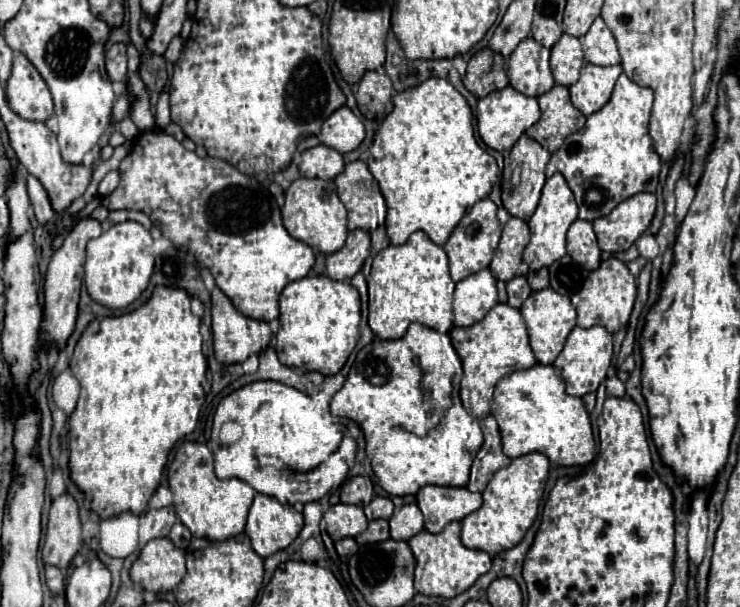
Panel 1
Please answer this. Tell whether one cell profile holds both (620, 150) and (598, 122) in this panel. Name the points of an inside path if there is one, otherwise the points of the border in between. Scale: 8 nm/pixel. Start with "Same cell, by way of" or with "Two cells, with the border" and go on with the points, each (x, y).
Same cell, by way of (601, 142)

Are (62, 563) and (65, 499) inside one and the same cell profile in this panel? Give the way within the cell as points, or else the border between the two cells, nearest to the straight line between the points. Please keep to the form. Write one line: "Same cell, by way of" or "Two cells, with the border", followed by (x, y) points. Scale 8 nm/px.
Same cell, by way of (73, 537), (65, 521)

